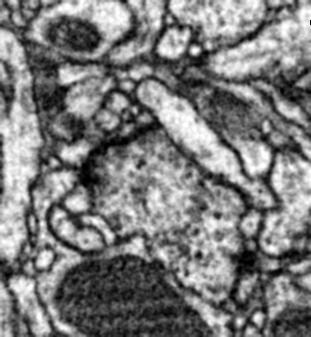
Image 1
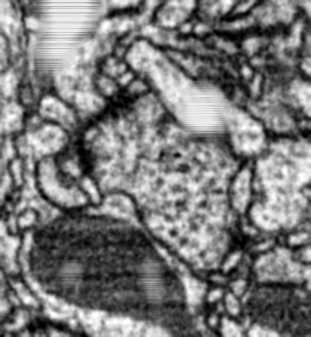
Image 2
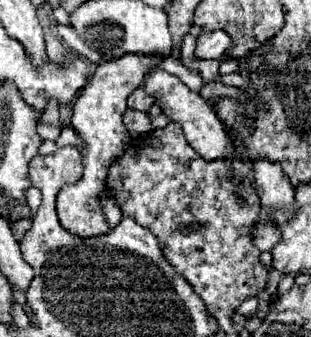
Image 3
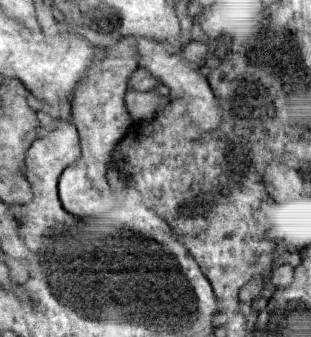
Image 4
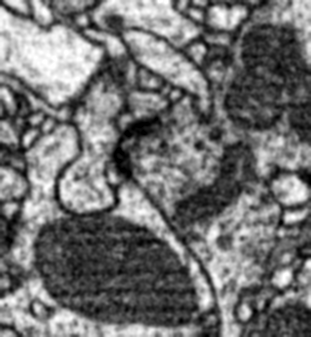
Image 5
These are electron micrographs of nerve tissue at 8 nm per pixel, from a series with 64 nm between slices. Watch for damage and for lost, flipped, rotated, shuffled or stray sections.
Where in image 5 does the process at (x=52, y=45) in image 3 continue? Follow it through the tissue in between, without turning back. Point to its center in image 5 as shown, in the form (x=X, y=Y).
(x=42, y=13)

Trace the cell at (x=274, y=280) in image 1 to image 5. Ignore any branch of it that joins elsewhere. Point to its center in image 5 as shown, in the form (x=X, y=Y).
(x=289, y=335)

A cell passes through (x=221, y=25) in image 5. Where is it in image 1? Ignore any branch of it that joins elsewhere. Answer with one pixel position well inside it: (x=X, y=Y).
(x=174, y=44)

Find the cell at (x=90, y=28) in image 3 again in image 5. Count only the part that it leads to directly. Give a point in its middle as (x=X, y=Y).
(x=144, y=7)

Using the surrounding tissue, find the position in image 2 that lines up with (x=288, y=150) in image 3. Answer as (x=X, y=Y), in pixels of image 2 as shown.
(x=267, y=108)

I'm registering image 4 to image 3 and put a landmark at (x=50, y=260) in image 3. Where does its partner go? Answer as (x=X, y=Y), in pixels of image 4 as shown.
(x=54, y=245)

